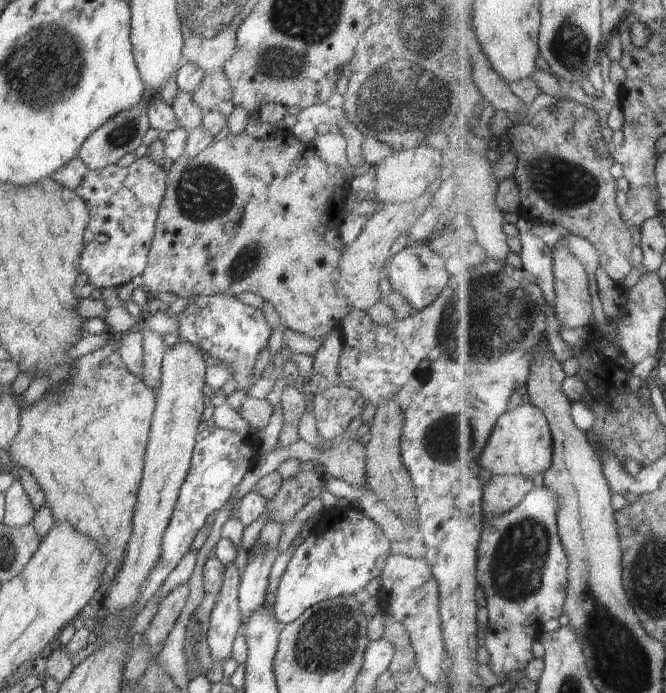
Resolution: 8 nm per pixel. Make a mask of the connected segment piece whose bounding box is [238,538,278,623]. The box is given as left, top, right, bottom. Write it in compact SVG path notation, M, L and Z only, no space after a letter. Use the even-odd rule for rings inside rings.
M264 538L246 552L246 568L241 575L238 595L242 623L264 606L264 598L268 592L268 576L278 556L276 547L264 550L263 545Z

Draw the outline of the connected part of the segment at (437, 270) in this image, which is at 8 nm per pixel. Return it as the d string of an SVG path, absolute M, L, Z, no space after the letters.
M427 242L411 244L398 254L392 255L385 263L382 273L385 274L390 287L408 300L416 312L428 308L450 280L450 273L445 267L444 255L432 252Z

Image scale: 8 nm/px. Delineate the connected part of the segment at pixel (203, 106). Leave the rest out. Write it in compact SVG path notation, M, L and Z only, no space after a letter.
M223 68L202 78L200 86L192 93L194 104L204 113L216 111L216 106L233 95L232 86L223 72Z

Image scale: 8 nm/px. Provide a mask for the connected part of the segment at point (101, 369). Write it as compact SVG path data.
M111 335L104 346L74 360L70 368L72 378L64 390L58 394L48 392L38 404L22 405L20 430L12 438L5 457L12 460L17 468L28 470L36 479L44 491L45 504L50 506L55 522L72 524L74 530L86 534L98 544L112 577L118 574L132 534L134 506L144 472L144 457L155 411L155 393L128 370L120 356L119 342Z

